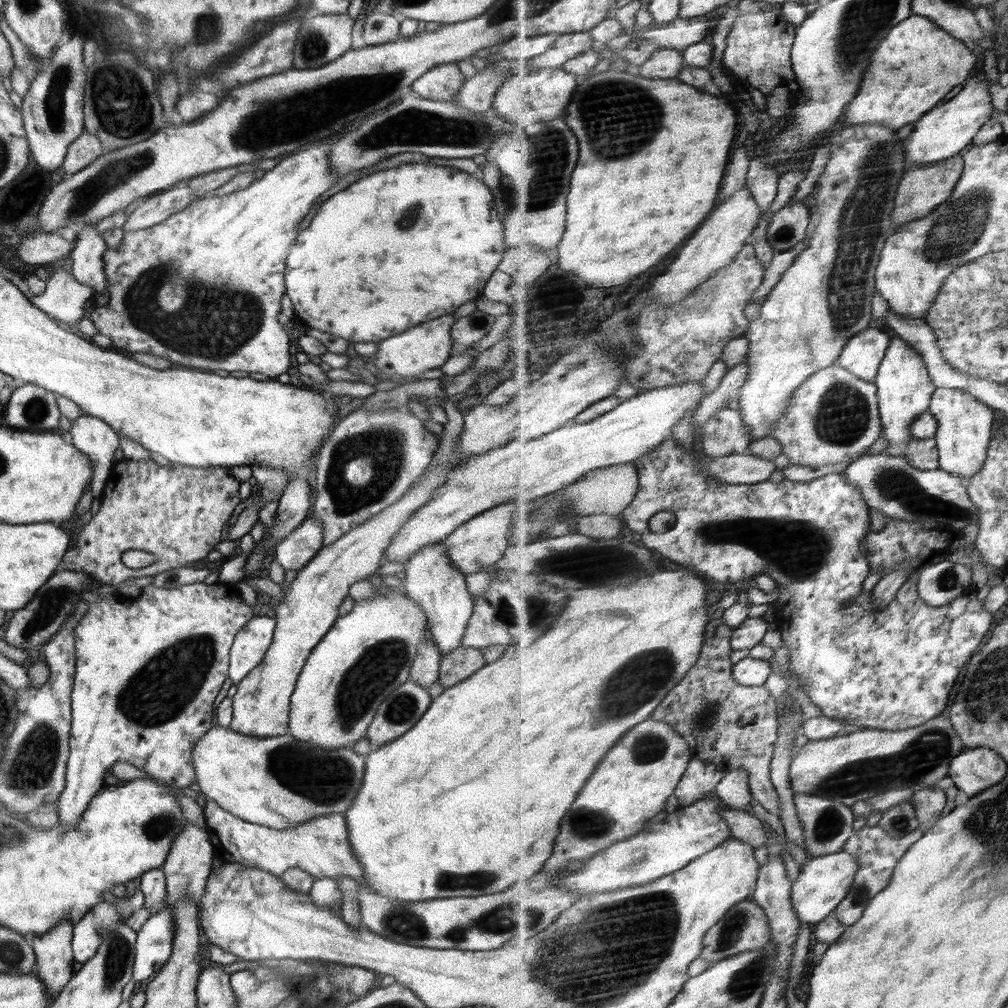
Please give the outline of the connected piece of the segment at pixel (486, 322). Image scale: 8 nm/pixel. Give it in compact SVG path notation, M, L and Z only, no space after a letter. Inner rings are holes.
M476 309L472 314L457 318L450 327L450 338L455 348L466 348L482 340L494 324L495 316Z

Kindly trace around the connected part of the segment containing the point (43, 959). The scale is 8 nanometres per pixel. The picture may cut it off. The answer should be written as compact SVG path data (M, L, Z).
M61 921L46 935L39 935L30 941L38 966L38 980L50 1003L57 999L60 990L68 984L74 974L71 921Z

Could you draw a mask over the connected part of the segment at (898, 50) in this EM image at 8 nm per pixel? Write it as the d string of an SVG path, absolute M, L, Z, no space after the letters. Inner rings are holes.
M912 16L898 24L894 32L880 44L874 62L862 82L860 94L848 106L845 119L851 126L880 124L900 130L911 122L916 123L926 112L936 108L958 84L970 78L978 57L968 50L964 42L950 36L936 22L926 16Z

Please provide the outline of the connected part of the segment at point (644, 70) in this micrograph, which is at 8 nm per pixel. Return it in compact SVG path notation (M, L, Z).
M665 47L656 51L652 58L636 71L639 75L652 80L677 79L686 66L684 52L680 49Z

